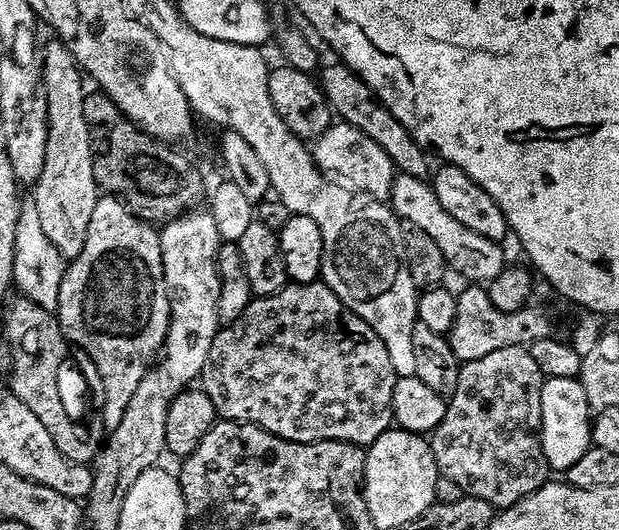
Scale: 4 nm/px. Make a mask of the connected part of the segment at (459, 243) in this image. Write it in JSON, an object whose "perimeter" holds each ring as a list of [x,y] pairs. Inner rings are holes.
{"perimeter":[[[396,174],[391,183],[389,206],[404,224],[421,229],[433,237],[433,242],[440,247],[448,268],[452,272],[464,275],[467,281],[475,285],[486,285],[497,278],[508,266],[509,259],[503,256],[498,242],[489,237],[481,237],[481,233],[473,233],[473,229],[465,229],[457,217],[449,217],[435,196],[435,188],[426,178],[417,175]]]}

